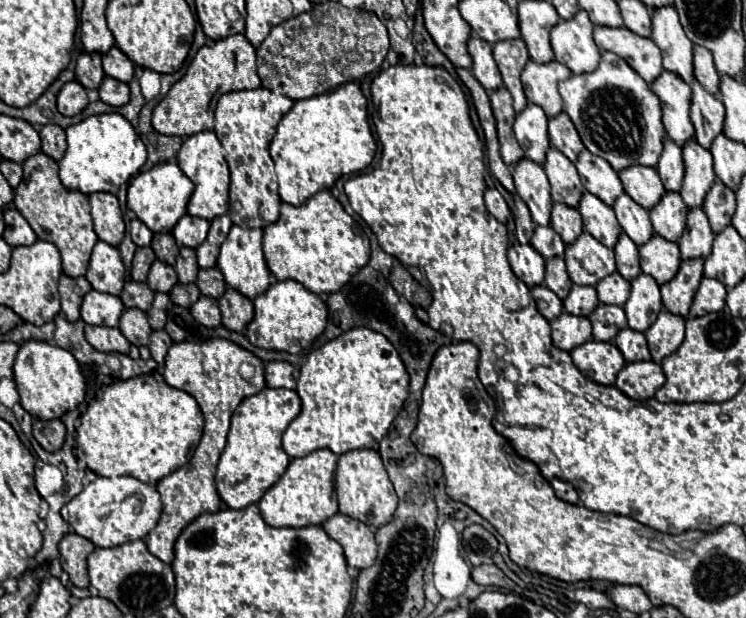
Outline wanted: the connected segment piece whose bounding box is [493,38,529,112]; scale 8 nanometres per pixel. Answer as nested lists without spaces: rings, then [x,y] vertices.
[[[521,38],[495,42],[493,44],[493,58],[499,66],[501,76],[503,76],[503,86],[513,96],[515,112],[521,112],[527,106],[527,98],[523,94],[523,86],[521,86],[521,80],[519,80],[523,64],[529,60],[525,42]]]

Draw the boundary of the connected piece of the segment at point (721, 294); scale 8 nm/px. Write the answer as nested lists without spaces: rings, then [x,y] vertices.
[[[703,278],[699,290],[695,292],[691,316],[703,316],[707,312],[719,312],[725,308],[725,286],[715,278]]]

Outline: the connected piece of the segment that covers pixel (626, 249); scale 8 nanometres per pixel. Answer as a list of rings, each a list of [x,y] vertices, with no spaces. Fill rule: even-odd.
[[[623,232],[615,244],[615,258],[617,258],[617,272],[625,280],[633,280],[641,274],[639,268],[639,250],[637,244]]]

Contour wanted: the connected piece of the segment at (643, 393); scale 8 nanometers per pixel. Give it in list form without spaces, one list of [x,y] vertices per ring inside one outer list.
[[[653,360],[649,362],[629,362],[617,374],[615,386],[633,400],[653,398],[655,392],[665,384],[665,374],[661,366]]]

